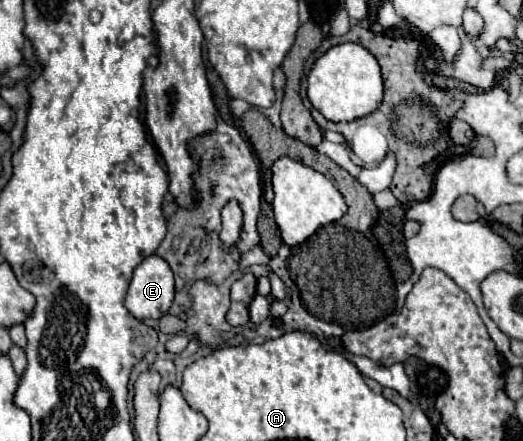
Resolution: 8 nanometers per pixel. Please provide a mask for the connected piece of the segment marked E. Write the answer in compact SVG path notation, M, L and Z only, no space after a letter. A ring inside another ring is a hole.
M153 253L137 265L125 297L125 307L139 319L159 319L169 311L173 295L173 271L163 257Z

